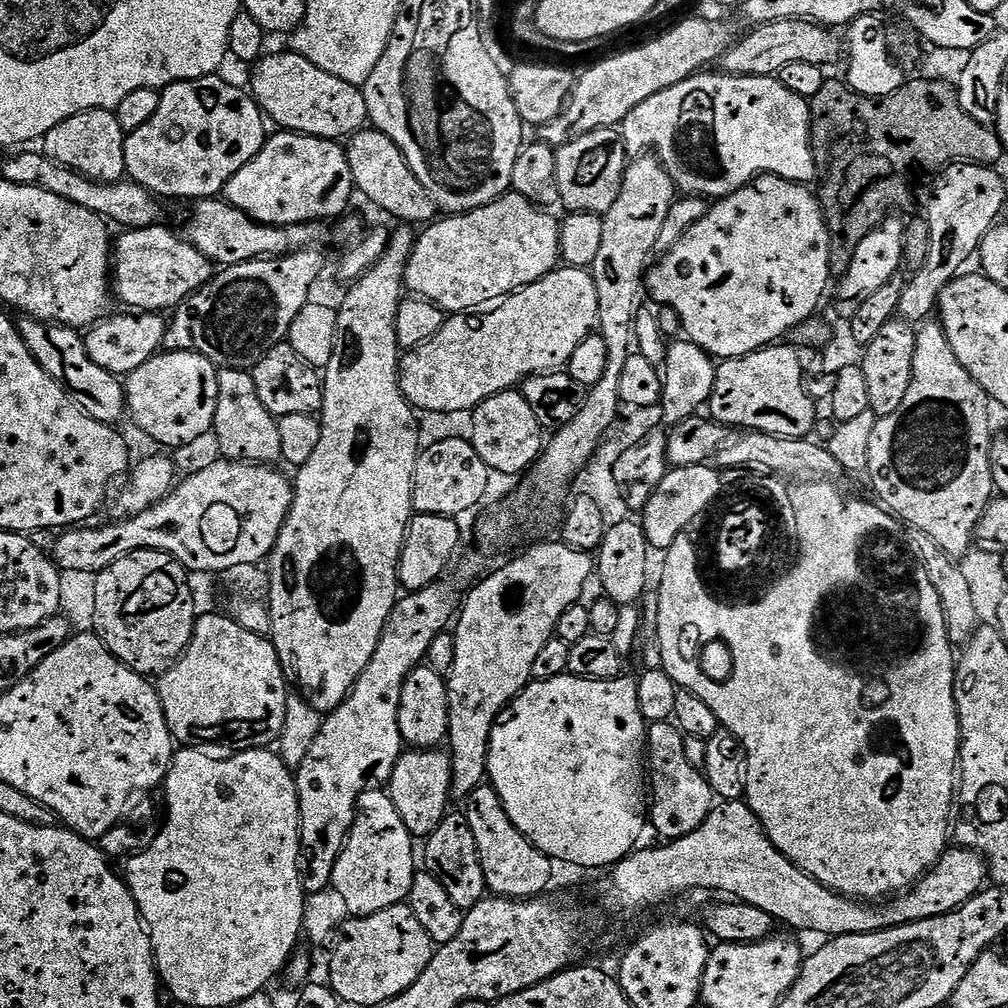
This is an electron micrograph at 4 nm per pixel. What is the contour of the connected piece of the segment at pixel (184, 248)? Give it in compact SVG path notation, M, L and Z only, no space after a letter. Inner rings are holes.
M157 222L155 224L151 224L148 228L129 228L127 230L121 231L119 234L120 241L117 239L114 244L114 292L120 295L120 300L125 304L125 309L135 310L140 314L164 314L169 310L175 310L180 307L181 304L184 303L185 300L189 300L195 292L197 292L200 288L204 288L207 286L208 281L212 279L214 275L214 265L211 260L206 259L205 256L201 252L199 252L196 247L190 243L188 243L187 239L175 236L174 233L171 232L168 228L163 228L163 223Z

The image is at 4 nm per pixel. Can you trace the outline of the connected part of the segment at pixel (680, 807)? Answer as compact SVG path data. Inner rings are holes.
M672 722L648 724L646 728L646 768L650 773L650 828L664 836L660 838L668 842L698 830L698 826L702 826L714 807L714 793L710 782L701 769L690 766L690 758L686 758L684 738L684 733Z

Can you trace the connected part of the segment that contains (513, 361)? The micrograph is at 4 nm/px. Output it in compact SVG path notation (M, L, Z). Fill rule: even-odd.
M557 266L538 282L505 296L495 306L479 314L452 314L442 330L422 346L407 349L400 362L400 388L412 407L424 412L471 413L486 398L523 385L529 376L555 372L570 362L570 354L598 324L598 290L591 271L586 268Z

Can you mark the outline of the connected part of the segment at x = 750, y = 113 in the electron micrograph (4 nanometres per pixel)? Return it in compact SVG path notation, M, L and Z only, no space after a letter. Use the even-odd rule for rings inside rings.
M708 75L691 76L678 82L678 86L670 86L654 94L654 98L646 98L646 102L634 106L622 125L624 145L629 153L644 154L651 149L685 196L723 198L745 188L757 176L777 176L796 184L811 185L811 180L815 181L818 176L818 161L812 146L809 101L794 94L794 90L786 90L776 76Z

